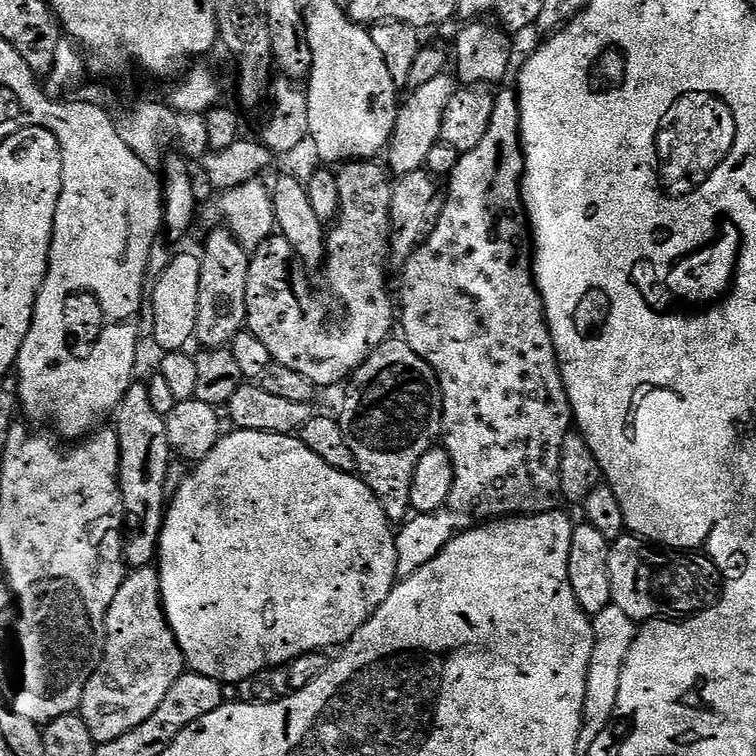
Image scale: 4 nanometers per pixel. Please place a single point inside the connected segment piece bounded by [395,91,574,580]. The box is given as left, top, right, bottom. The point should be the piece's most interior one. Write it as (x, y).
(468, 300)

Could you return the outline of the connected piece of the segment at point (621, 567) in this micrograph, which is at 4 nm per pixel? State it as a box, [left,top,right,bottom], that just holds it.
[611,534,722,622]

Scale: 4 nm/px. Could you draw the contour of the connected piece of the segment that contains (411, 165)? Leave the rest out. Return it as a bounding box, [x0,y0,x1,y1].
[386,74,458,177]

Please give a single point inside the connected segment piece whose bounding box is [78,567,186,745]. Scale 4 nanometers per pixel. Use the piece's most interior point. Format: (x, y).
(142, 659)

